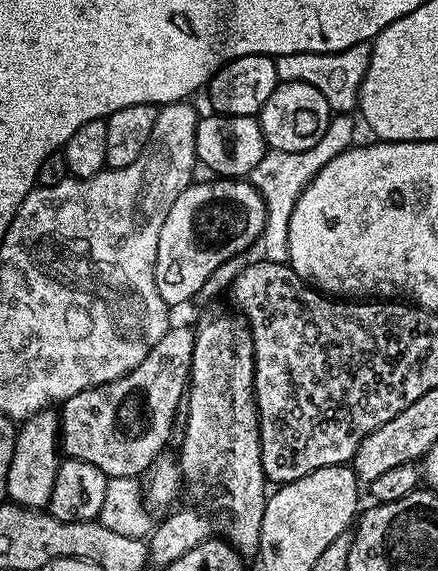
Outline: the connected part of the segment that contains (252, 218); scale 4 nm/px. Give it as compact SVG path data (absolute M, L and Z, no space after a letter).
M209 179L190 183L175 199L167 219L163 223L163 231L159 231L159 251L155 263L155 287L159 287L159 295L163 295L166 305L176 307L184 301L193 301L199 287L227 259L244 254L253 244L258 244L265 225L265 203L261 193L245 179Z

